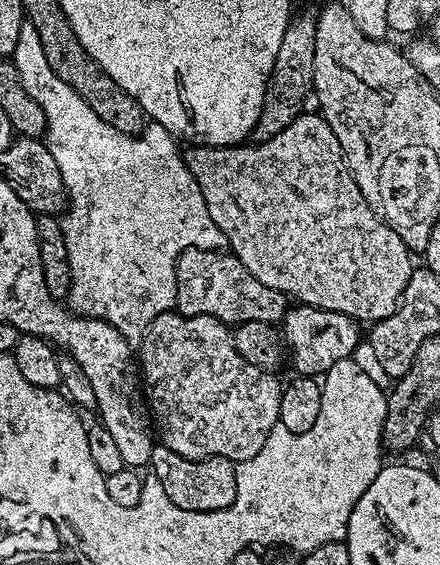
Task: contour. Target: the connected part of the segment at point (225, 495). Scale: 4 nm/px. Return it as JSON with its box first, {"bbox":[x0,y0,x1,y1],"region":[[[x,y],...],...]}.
{"bbox":[148,443,237,511],"region":[[[157,443],[151,451],[148,468],[153,469],[152,480],[158,481],[163,491],[167,491],[167,499],[171,499],[175,507],[183,507],[183,511],[219,511],[231,507],[235,502],[237,466],[222,457],[204,457],[196,461],[171,451],[171,447]]]}

